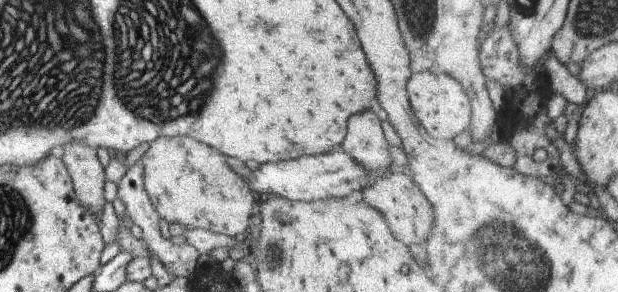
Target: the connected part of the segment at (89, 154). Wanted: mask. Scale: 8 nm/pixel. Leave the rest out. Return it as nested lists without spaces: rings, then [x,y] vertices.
[[[72,142],[63,150],[61,160],[68,170],[78,202],[99,220],[105,204],[105,169],[98,159],[97,150],[80,142]]]

